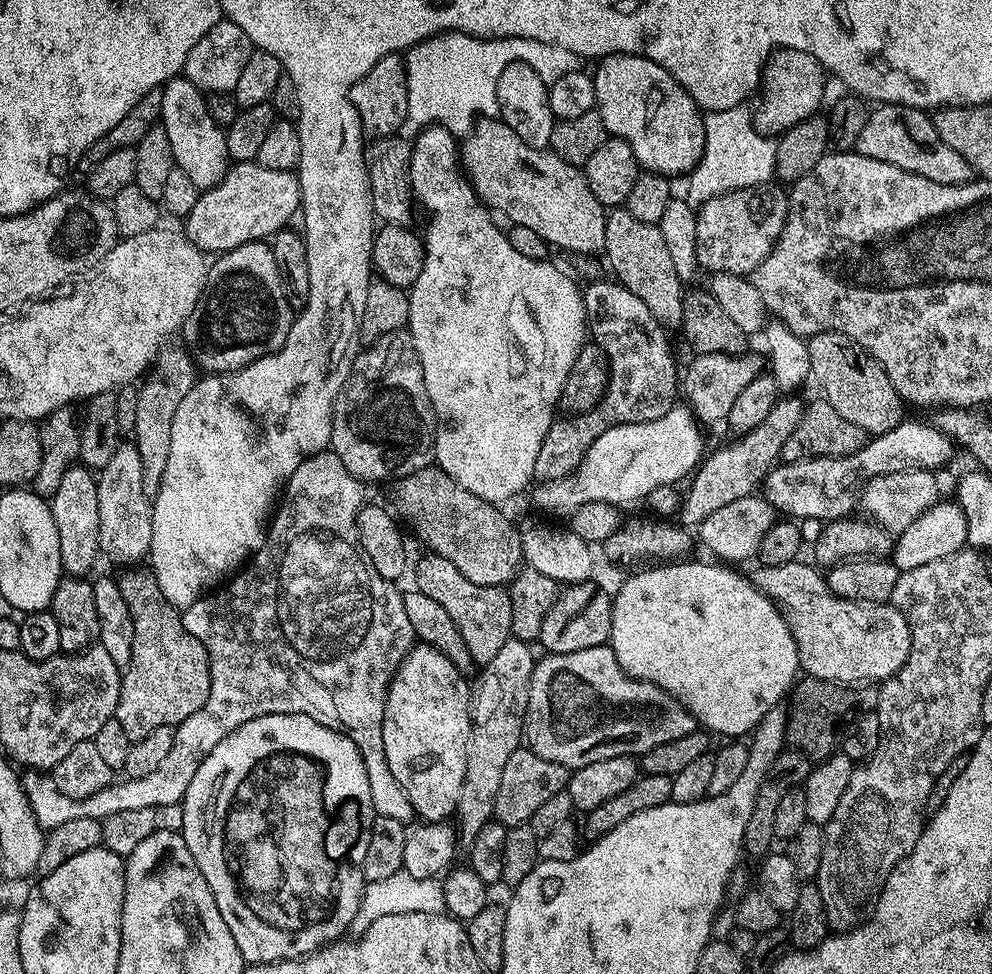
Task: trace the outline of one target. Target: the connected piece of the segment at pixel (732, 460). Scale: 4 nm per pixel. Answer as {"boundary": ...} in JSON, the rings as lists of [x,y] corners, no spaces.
{"boundary":[[[796,400],[777,401],[766,422],[762,422],[762,426],[750,430],[750,434],[739,437],[737,442],[732,442],[736,444],[730,445],[729,448],[720,449],[709,460],[707,457],[695,469],[688,493],[686,491],[683,493],[678,514],[679,523],[684,526],[689,526],[688,524],[698,526],[703,520],[710,518],[714,510],[722,510],[722,506],[728,505],[729,502],[738,502],[738,498],[753,495],[764,477],[780,460],[782,446],[786,446],[786,438],[790,438],[794,426],[798,426],[801,411],[802,404]]]}

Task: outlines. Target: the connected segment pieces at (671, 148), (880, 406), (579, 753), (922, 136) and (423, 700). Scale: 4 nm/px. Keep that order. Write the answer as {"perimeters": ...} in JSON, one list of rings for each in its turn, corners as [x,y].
{"perimeters":[[[[623,52],[603,57],[592,80],[596,91],[595,111],[600,113],[605,133],[609,137],[626,141],[637,165],[644,172],[675,178],[692,171],[703,156],[704,116],[690,98],[690,94],[665,68],[645,56],[631,56]]],[[[820,332],[819,335],[811,337],[811,339],[807,341],[807,345],[810,358],[811,379],[813,381],[816,380],[817,386],[820,387],[822,391],[824,391],[821,392],[823,399],[828,400],[830,402],[830,406],[834,406],[834,410],[838,410],[838,414],[842,414],[842,418],[846,418],[846,422],[854,422],[854,426],[858,426],[869,437],[880,436],[882,433],[900,424],[902,419],[902,413],[900,413],[900,408],[902,409],[902,401],[900,396],[894,390],[894,386],[890,382],[890,378],[886,378],[886,370],[875,360],[873,356],[869,356],[868,353],[864,351],[864,349],[857,346],[853,340],[846,338],[840,332]]],[[[599,644],[586,650],[578,650],[574,654],[544,654],[533,663],[532,673],[530,674],[530,684],[528,686],[528,701],[524,711],[524,734],[523,743],[538,758],[544,758],[546,762],[558,762],[570,770],[590,766],[590,762],[602,762],[602,758],[618,758],[619,756],[635,756],[637,758],[644,753],[654,750],[654,746],[662,746],[662,742],[672,742],[674,738],[682,738],[686,734],[697,731],[697,724],[688,712],[679,706],[672,708],[663,708],[660,703],[666,700],[666,697],[660,689],[655,688],[652,684],[645,684],[643,681],[634,680],[620,671],[618,662],[614,658],[611,647]]],[[[881,104],[869,111],[868,121],[862,126],[862,134],[858,134],[854,151],[866,158],[878,158],[878,162],[890,162],[890,166],[898,166],[910,174],[930,178],[930,182],[966,184],[974,176],[972,167],[938,138],[931,115],[904,104]]],[[[428,642],[417,643],[391,673],[388,694],[384,698],[382,746],[390,774],[406,790],[413,811],[424,822],[444,822],[452,816],[462,790],[466,774],[466,750],[472,729],[470,684],[454,666],[447,651]]]]}

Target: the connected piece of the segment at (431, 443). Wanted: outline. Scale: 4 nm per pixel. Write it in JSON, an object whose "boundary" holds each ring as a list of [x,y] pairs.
{"boundary":[[[399,328],[390,334],[382,334],[377,340],[371,341],[365,348],[368,348],[365,352],[357,351],[355,353],[352,369],[349,370],[346,382],[334,402],[334,410],[332,411],[332,439],[330,441],[331,451],[335,452],[338,458],[342,458],[342,466],[346,466],[346,470],[350,470],[350,474],[354,474],[357,480],[361,482],[380,479],[386,480],[390,476],[392,476],[391,478],[409,476],[418,470],[429,467],[433,463],[433,452],[436,446],[436,415],[432,409],[430,398],[426,394],[426,382],[422,374],[420,359],[416,353],[416,347],[412,341],[412,334],[404,328]]]}

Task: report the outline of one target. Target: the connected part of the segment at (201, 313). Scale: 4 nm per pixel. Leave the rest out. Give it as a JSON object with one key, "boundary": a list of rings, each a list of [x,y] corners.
{"boundary":[[[253,242],[232,248],[211,261],[203,299],[192,312],[183,336],[201,373],[237,373],[277,352],[290,334],[293,319],[294,309],[288,305],[271,247]]]}

